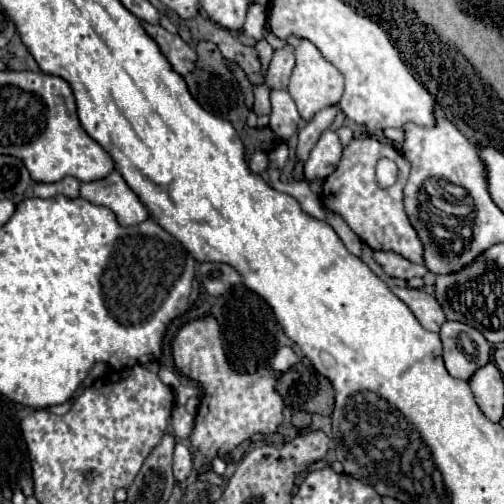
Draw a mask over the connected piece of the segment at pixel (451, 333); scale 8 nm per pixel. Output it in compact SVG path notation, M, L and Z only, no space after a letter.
M446 320L440 328L446 370L460 380L468 380L490 360L490 344L484 336L462 322Z

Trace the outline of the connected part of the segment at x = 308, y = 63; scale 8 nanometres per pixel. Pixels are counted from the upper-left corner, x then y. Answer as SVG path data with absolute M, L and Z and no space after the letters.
M302 38L300 44L294 48L294 56L296 56L296 66L294 66L290 84L288 84L288 92L292 100L296 102L300 116L304 120L312 120L312 116L318 110L340 102L340 96L344 90L344 76L328 60L324 60L320 50L310 40Z

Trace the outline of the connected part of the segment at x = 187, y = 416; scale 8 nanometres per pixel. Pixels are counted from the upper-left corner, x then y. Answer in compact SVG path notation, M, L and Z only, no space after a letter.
M176 404L174 412L172 412L172 426L174 426L174 432L178 438L188 438L190 432L192 432L192 426L194 426L194 416L180 404Z

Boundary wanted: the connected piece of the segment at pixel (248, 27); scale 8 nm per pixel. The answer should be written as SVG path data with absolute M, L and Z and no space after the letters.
M252 4L250 10L248 10L248 16L246 16L246 22L244 22L244 32L256 40L262 38L262 26L266 22L266 14L264 14L264 8L258 6L258 4Z

